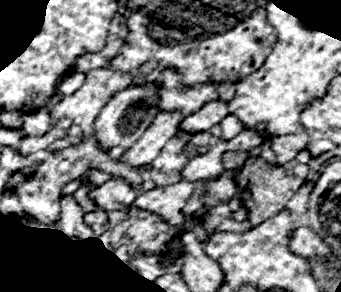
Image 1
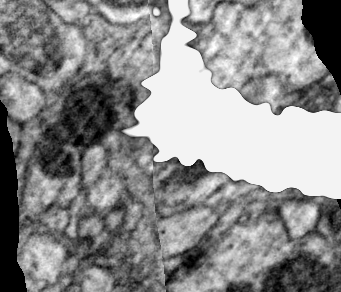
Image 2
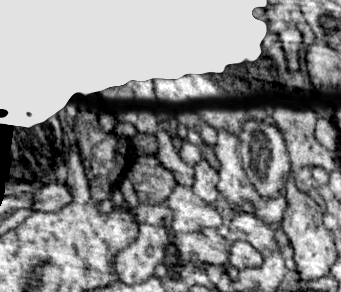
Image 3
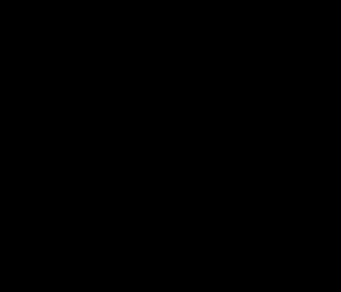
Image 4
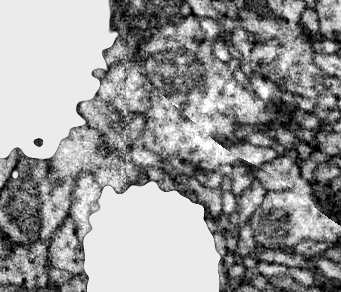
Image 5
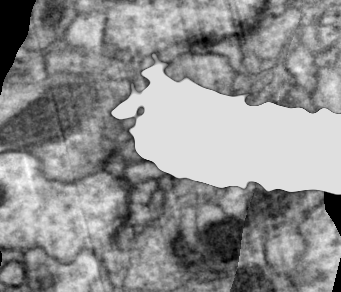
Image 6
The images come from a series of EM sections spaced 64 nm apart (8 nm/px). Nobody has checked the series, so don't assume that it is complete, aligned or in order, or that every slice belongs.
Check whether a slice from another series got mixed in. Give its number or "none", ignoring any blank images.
5

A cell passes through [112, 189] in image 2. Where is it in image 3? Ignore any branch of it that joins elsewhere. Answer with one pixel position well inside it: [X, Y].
[248, 227]

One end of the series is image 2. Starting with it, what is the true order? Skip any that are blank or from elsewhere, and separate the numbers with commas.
2, 6, 1, 3

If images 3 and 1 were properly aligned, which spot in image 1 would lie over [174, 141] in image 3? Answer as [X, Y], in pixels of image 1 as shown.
[208, 145]

